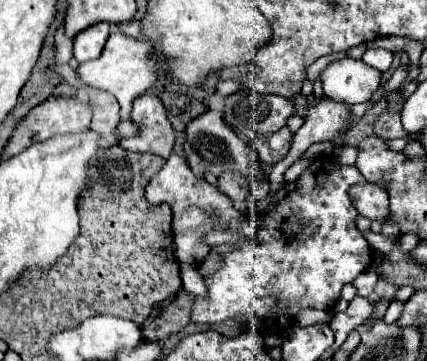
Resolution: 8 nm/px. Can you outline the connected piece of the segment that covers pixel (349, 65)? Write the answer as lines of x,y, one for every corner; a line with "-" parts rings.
344,57
330,63
322,71
324,95
348,105
366,103
372,93
380,87
382,73
360,59

